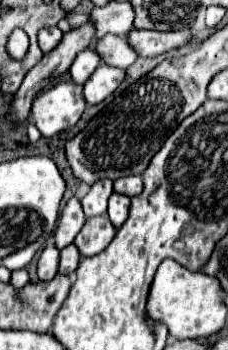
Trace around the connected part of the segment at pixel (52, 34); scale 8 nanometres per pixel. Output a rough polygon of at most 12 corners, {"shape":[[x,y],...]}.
{"shape":[[57,27],[39,33],[43,53],[59,45],[63,33]]}

